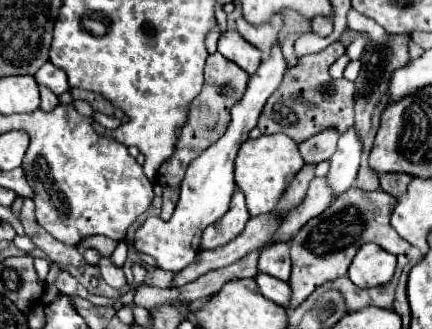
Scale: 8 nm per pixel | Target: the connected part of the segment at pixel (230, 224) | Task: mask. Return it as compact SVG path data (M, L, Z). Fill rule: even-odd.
M236 190L228 212L214 226L208 226L204 230L200 250L212 250L212 248L228 244L232 238L236 238L244 230L248 218L250 218L250 214L248 214L248 208L244 202L244 194L240 190Z

